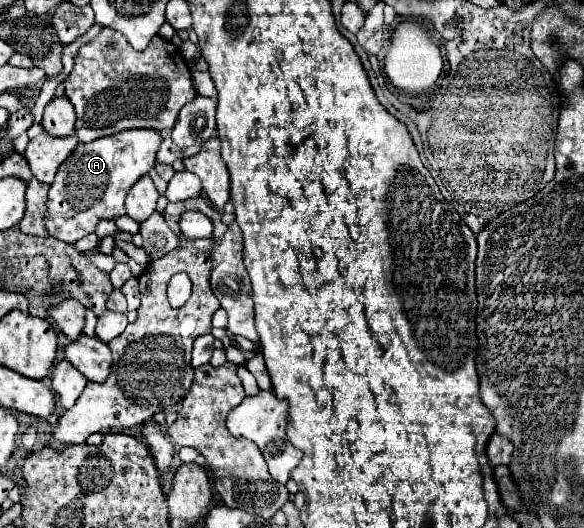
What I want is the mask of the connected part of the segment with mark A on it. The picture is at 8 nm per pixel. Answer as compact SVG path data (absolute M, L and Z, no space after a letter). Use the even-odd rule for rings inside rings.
M128 130L98 138L90 144L80 142L66 162L60 164L48 190L44 212L48 236L74 244L86 234L92 234L100 220L116 220L118 216L124 216L124 198L136 180L154 168L160 144L162 134L154 130Z

